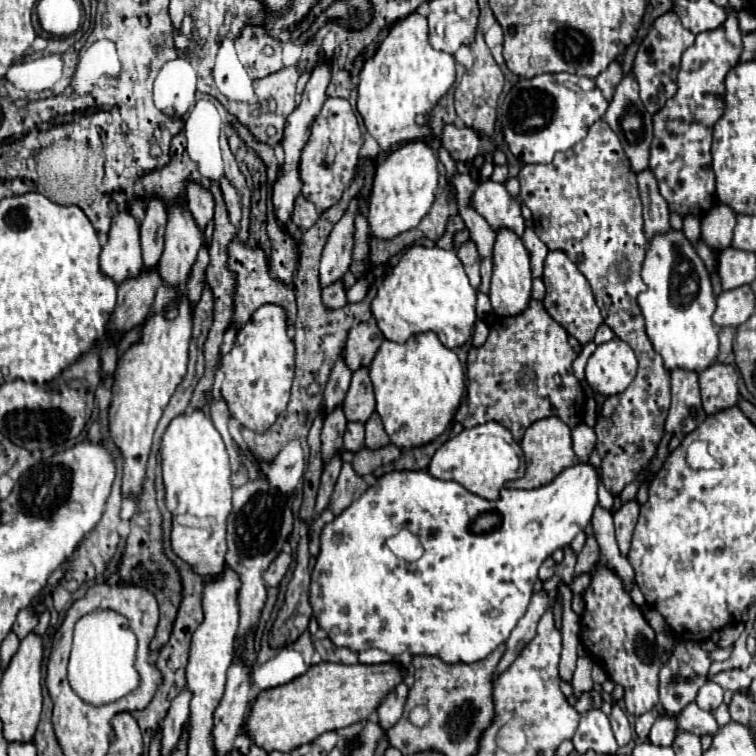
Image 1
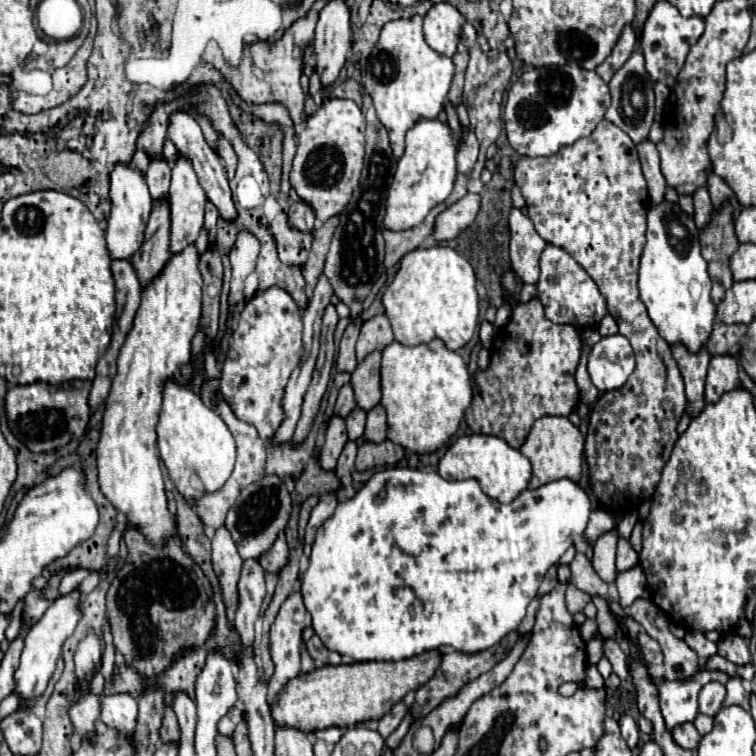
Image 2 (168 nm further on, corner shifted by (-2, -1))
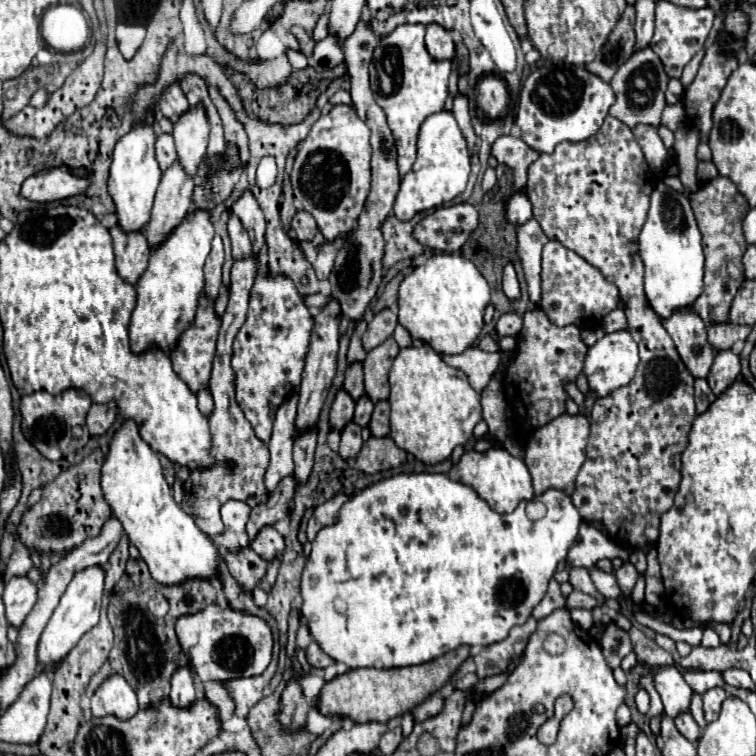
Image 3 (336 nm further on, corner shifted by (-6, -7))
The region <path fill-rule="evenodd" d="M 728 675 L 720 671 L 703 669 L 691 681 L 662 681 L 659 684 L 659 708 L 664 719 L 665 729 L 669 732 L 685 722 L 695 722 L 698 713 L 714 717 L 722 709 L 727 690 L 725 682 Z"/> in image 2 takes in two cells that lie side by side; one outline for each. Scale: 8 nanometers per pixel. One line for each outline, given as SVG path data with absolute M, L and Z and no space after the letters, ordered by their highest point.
M703 669L691 681L662 681L659 684L659 708L669 732L685 722L695 722L698 709L698 695L707 681L727 682L728 675L720 671Z
M707 681L698 695L699 713L714 717L722 709L726 693L725 682Z

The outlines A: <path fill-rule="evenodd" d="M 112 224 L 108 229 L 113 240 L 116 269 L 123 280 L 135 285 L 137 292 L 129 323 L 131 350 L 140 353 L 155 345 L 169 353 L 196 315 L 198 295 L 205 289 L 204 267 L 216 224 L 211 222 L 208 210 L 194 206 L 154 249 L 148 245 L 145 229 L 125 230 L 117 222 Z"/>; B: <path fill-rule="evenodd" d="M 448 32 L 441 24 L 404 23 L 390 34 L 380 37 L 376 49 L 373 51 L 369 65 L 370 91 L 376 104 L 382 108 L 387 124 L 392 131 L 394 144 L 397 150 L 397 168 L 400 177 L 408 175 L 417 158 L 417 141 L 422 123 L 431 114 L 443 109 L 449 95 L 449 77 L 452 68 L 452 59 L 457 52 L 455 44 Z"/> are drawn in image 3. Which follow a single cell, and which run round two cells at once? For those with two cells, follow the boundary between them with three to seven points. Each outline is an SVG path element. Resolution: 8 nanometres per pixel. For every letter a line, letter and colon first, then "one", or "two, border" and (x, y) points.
A: two, border (151, 249), (147, 265), (135, 281), (135, 285)
B: two, border (425, 25), (425, 49), (436, 59), (448, 59), (450, 61)

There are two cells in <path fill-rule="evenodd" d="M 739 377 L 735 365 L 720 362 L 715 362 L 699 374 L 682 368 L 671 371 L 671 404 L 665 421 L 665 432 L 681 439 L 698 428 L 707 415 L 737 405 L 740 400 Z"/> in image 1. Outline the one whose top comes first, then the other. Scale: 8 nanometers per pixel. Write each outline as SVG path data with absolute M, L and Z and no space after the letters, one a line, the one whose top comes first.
M715 362L699 373L701 402L707 415L718 413L737 405L740 400L738 380L740 374L735 365Z
M682 368L671 371L671 404L665 432L679 439L698 428L707 416L701 402L698 376L698 373Z

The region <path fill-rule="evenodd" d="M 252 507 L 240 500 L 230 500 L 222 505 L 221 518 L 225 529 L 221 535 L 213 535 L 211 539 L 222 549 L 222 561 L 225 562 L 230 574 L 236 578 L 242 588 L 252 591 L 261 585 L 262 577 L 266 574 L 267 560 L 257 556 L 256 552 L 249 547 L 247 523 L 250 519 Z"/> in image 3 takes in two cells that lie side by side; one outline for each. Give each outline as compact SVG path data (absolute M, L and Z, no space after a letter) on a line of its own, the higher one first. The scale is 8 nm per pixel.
M230 500L222 505L221 518L225 529L221 535L213 535L211 539L222 550L237 552L237 549L249 546L247 523L252 507L240 500Z
M249 546L237 549L237 552L222 550L222 561L240 586L250 593L261 585L262 577L266 574L267 560L257 556Z

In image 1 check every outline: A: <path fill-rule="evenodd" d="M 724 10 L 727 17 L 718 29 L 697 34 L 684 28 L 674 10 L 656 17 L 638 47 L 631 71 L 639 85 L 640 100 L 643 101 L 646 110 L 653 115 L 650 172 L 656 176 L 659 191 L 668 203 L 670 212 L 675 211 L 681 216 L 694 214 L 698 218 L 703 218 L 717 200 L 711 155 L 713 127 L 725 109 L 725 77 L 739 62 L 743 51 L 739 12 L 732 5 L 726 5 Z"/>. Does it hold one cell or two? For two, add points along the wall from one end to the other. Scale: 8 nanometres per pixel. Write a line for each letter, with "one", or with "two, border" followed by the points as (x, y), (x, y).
A: two, border (696, 34), (693, 43), (681, 55), (676, 75), (677, 87), (675, 92), (653, 116)

